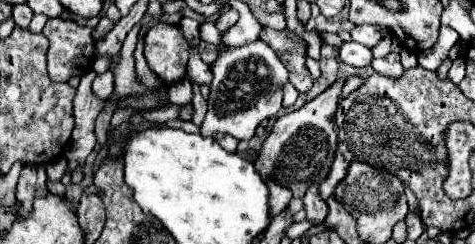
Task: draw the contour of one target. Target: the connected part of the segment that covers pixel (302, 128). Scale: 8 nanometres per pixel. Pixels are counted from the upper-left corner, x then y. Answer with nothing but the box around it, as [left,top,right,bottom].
[254,78,344,198]

